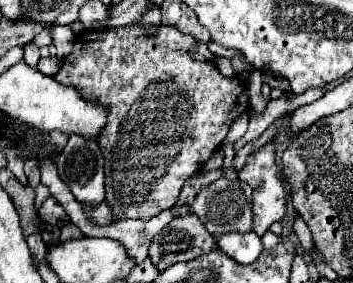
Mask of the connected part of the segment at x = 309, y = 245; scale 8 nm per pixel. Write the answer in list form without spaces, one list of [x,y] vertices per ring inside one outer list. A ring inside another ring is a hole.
[[[298,217],[298,219],[294,221],[294,233],[296,233],[300,245],[304,247],[304,251],[310,253],[310,257],[312,257],[312,255],[314,255],[314,253],[312,253],[312,251],[314,251],[314,241],[312,241],[312,233],[310,233],[308,225],[302,221],[302,217]]]

